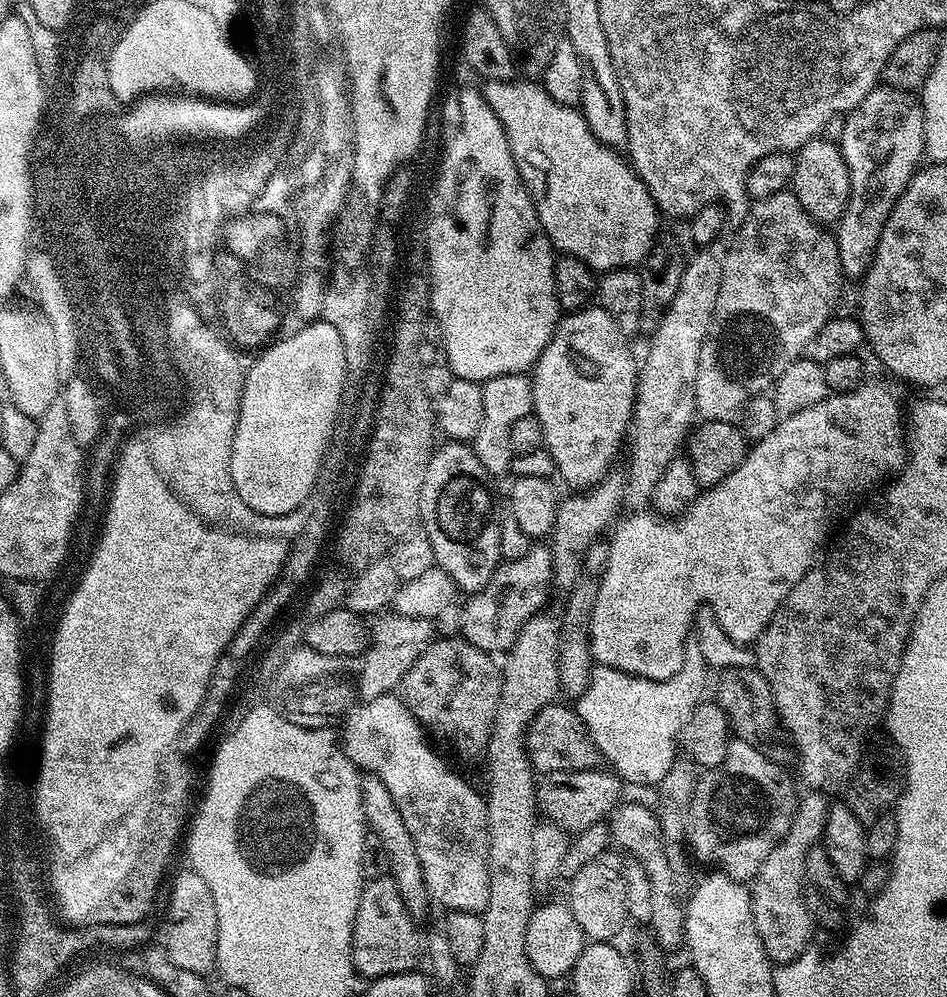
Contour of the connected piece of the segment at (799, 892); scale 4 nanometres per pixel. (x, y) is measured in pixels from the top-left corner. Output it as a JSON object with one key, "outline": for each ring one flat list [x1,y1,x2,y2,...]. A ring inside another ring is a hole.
{"outline":[[808,790,805,793,801,800,799,797,795,801,790,830,782,838,782,842,778,842,778,846,774,846,774,850,770,850,770,854,763,860,762,866,758,866,758,874,750,882,754,926,758,930,758,938,762,938,762,950,766,950,769,960,776,966,788,964,799,958,802,953,809,951,811,944,808,943,812,940,814,912,812,908,808,909,808,904,804,901,804,888,806,892,804,863,806,862,806,854,810,854,810,850,817,847,824,839,826,814,830,807,830,800,825,793,815,790]]}

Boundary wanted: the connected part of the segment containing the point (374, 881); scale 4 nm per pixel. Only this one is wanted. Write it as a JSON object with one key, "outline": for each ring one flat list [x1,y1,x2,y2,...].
{"outline":[[391,875,371,877,360,892,358,914,354,918,352,966,355,975,368,976,369,981,374,981,386,974,417,971,421,967,422,936,420,940,416,924]]}

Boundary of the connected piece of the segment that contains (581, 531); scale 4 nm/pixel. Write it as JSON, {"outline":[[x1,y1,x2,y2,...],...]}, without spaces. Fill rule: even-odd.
{"outline":[[613,470,592,488,568,494,572,496,563,497,560,500,556,511,556,521,550,533,550,547,552,549,552,583,559,591,561,588,561,593,567,594,572,591,572,587,578,582,578,578,584,571,584,559,590,546,596,540,601,539,617,523,618,517,621,515,621,513,619,514,620,508,625,507,625,490,625,473]]}

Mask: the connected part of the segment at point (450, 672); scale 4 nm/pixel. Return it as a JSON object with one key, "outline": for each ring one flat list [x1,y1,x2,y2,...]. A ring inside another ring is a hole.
{"outline":[[459,635,440,639,433,639,418,662,404,673,402,699,420,725,468,760,487,749,500,697,502,668,489,653]]}

